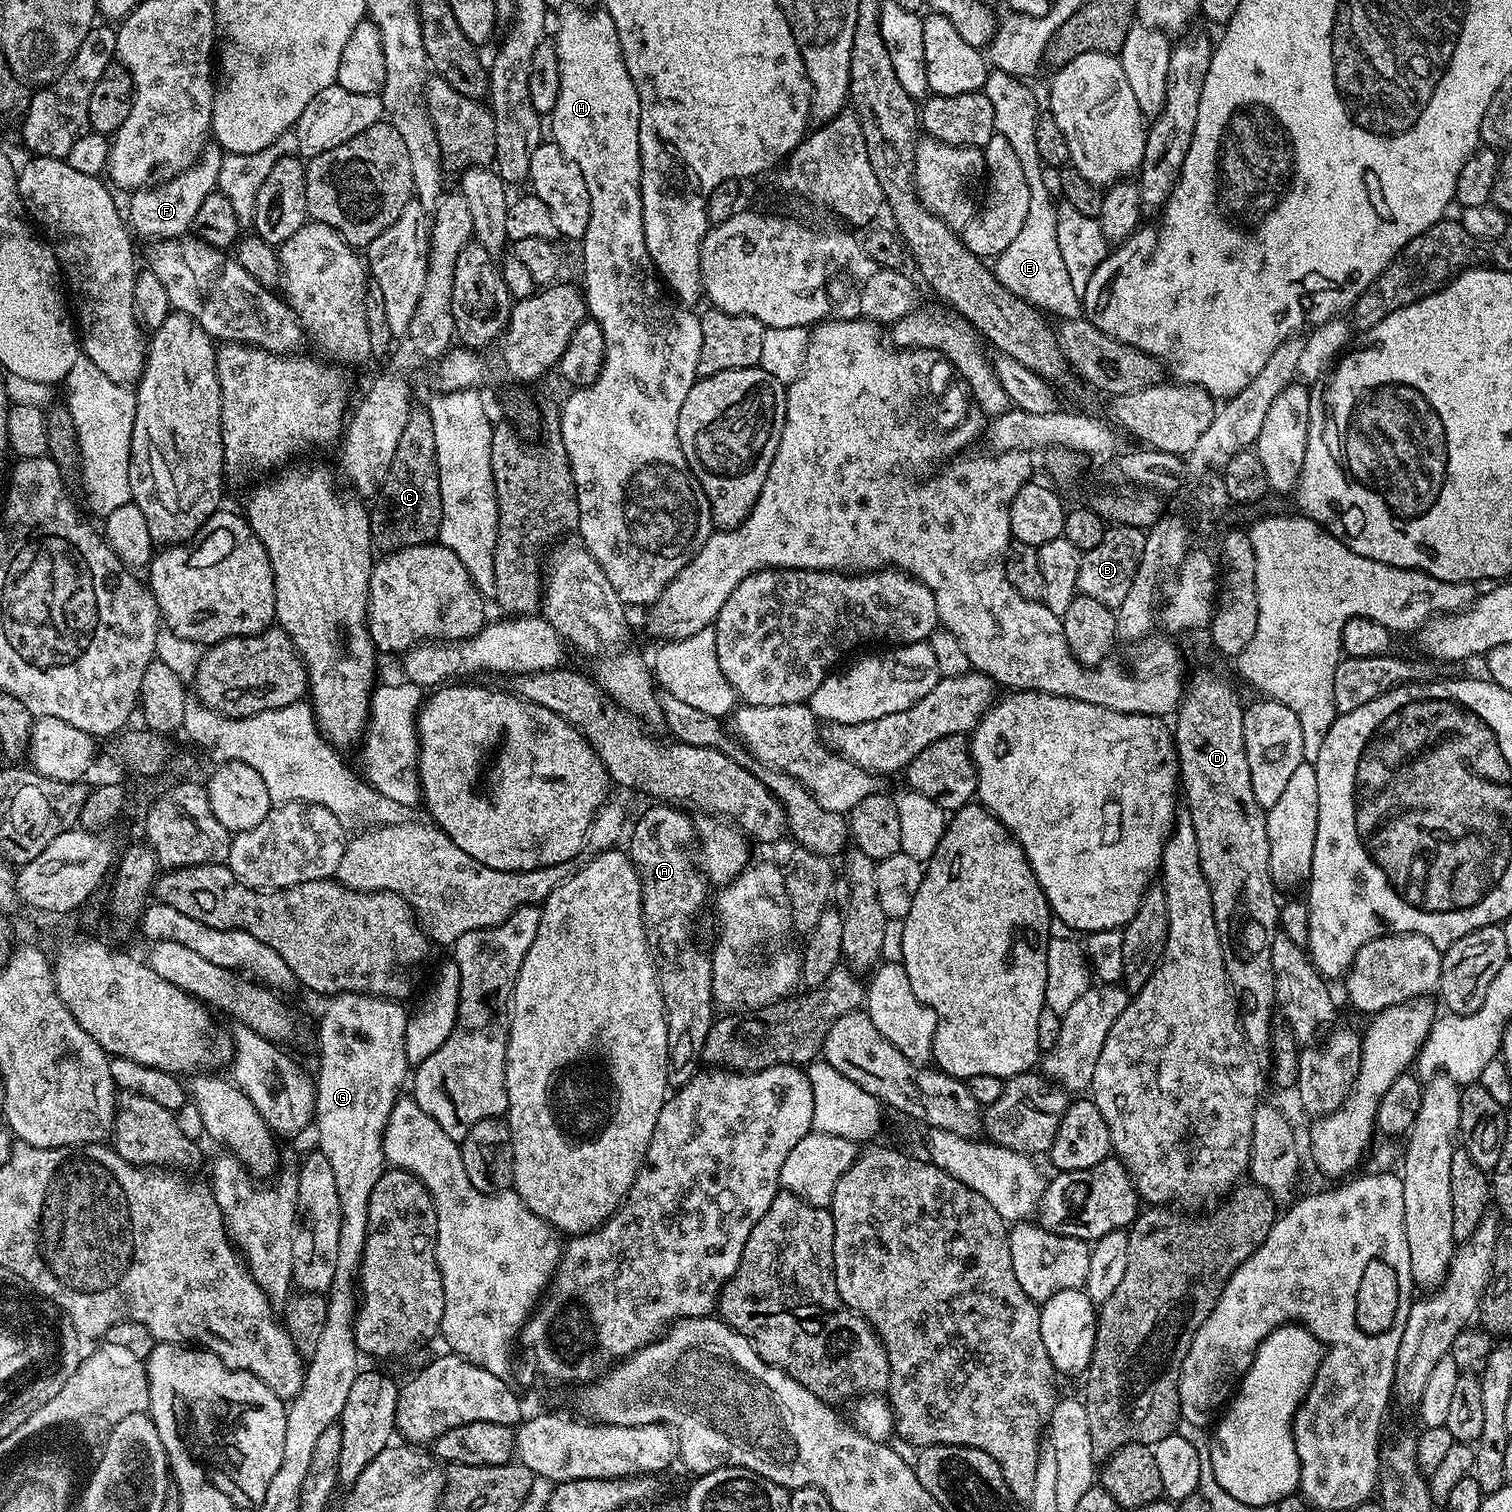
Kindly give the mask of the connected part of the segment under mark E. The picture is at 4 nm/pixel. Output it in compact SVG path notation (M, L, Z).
M992 70L982 89L986 98L990 98L990 106L994 106L996 132L1010 142L1018 162L1022 162L1026 186L1030 186L1030 210L1026 213L1026 226L1022 226L1014 242L1010 242L1010 246L1006 246L1006 250L995 257L994 271L1000 285L1020 299L1033 306L1045 304L1064 320L1079 320L1082 316L1082 297L1074 292L1066 265L1062 262L1061 251L1058 250L1058 233L1055 230L1057 205L1052 204L1054 196L1044 181L1038 145L1034 142L1034 126L1038 115L1036 96L1024 84L1027 83L1017 76Z

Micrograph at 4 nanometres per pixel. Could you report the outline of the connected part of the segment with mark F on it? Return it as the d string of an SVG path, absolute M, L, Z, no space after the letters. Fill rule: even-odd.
M205 147L197 163L190 165L185 172L178 172L174 176L167 177L163 181L165 184L153 183L151 186L135 189L129 195L132 197L128 200L128 212L126 208L126 220L131 231L137 237L138 235L145 236L145 241L148 242L183 237L191 229L194 216L198 213L202 202L212 192L217 191L216 179L220 169L221 155L219 147Z

